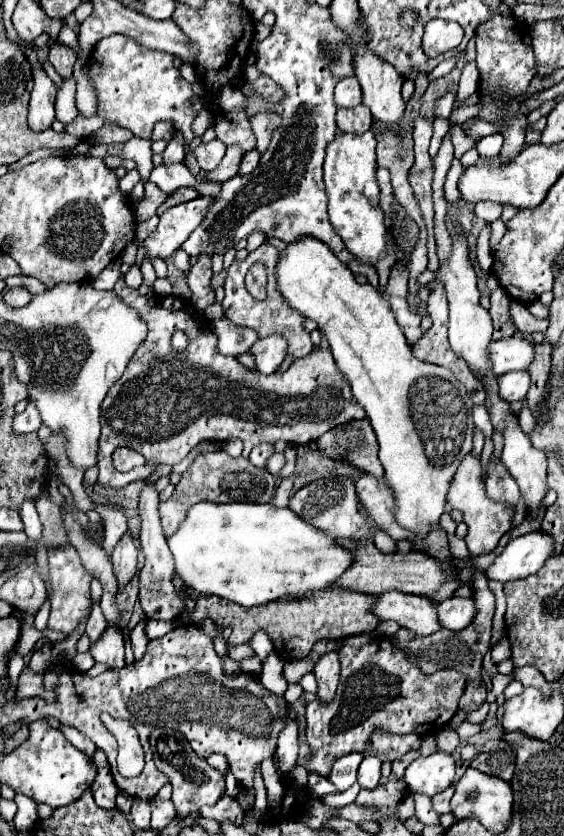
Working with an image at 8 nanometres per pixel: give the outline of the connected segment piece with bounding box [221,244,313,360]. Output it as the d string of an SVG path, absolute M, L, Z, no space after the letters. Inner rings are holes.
M261 244L255 252L251 252L245 260L241 262L233 262L227 270L227 278L225 278L225 298L223 298L223 310L225 310L225 316L237 324L237 326L247 326L247 328L253 328L259 338L267 338L267 336L273 336L273 334L279 334L287 340L287 356L299 360L303 356L307 356L311 350L313 350L313 342L309 338L309 334L305 332L303 328L303 316L299 316L299 312L291 312L291 308L287 308L283 296L279 296L279 292L275 292L275 258L277 258L277 250L271 246L271 244ZM253 264L265 264L265 270L267 270L267 298L263 302L255 300L247 288L245 288L245 274L247 270L253 266Z

